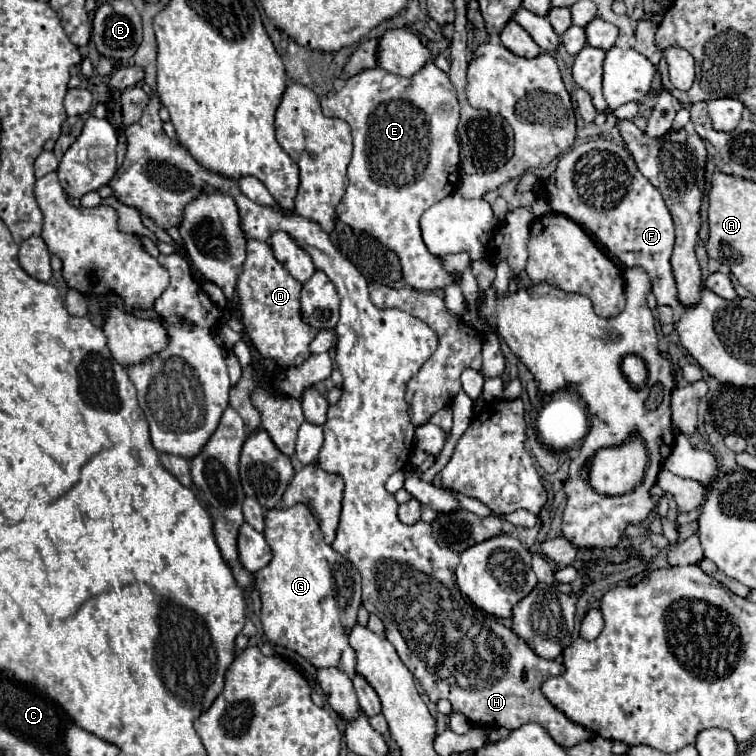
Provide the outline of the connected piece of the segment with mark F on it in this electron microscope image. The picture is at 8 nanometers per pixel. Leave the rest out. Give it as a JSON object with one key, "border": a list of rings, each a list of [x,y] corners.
{"border":[[[595,139],[589,143],[575,145],[571,151],[567,151],[559,163],[555,173],[547,181],[549,191],[549,205],[555,213],[561,213],[575,223],[579,223],[593,239],[595,243],[605,249],[609,255],[613,255],[623,267],[641,267],[647,271],[651,281],[651,291],[657,299],[657,305],[667,307],[679,307],[677,291],[675,291],[675,279],[671,273],[671,253],[673,253],[673,241],[675,241],[675,229],[673,219],[669,215],[669,209],[659,195],[659,191],[639,173],[631,153],[607,139]]]}

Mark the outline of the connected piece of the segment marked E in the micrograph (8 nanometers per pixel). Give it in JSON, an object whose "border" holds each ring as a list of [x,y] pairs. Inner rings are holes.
{"border":[[[427,63],[413,77],[401,77],[379,67],[365,69],[345,81],[345,85],[335,91],[331,97],[321,97],[321,109],[327,117],[337,117],[349,123],[353,133],[353,159],[349,163],[349,187],[337,205],[337,217],[349,227],[369,233],[381,245],[399,255],[403,279],[409,287],[419,291],[443,289],[449,285],[453,277],[445,273],[441,267],[441,259],[431,255],[421,239],[419,217],[433,203],[451,195],[459,185],[459,141],[457,141],[457,125],[459,125],[459,105],[455,99],[453,85],[447,73],[439,71],[435,63]],[[369,129],[371,129],[371,161],[369,161]]]}

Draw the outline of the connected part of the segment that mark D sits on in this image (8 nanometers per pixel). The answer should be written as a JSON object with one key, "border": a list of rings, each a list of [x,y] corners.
{"border":[[[257,239],[247,241],[247,259],[237,283],[241,321],[257,355],[261,359],[273,357],[279,367],[301,365],[309,357],[309,343],[319,333],[301,319],[301,289],[303,285],[275,259],[269,243]]]}

